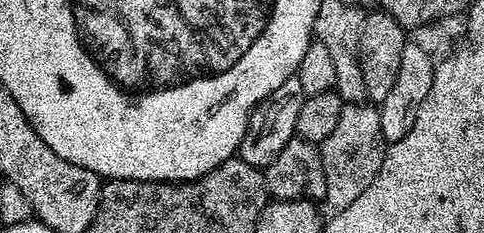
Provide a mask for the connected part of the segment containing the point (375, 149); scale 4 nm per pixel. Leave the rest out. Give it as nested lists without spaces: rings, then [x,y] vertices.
[[[345,103],[339,123],[319,148],[323,175],[327,179],[324,204],[330,205],[333,211],[345,209],[355,203],[355,199],[359,199],[367,187],[371,187],[375,175],[381,170],[387,142],[381,133],[380,108],[373,103]]]

